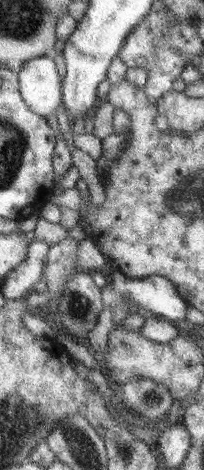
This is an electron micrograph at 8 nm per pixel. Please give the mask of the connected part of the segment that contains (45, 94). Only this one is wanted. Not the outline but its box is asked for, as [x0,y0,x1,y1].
[17,56,64,118]

